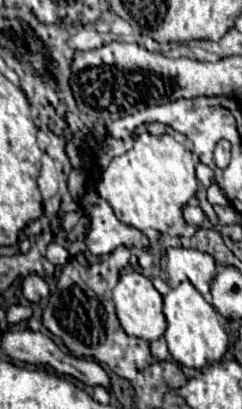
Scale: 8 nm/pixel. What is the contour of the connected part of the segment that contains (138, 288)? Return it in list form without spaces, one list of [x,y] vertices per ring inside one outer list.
[[[127,273],[119,279],[117,287],[113,289],[113,301],[117,309],[117,317],[121,321],[121,327],[125,329],[127,335],[139,337],[145,341],[157,341],[165,333],[165,315],[163,315],[163,299],[159,291],[153,287],[153,283],[143,277],[141,273]]]

